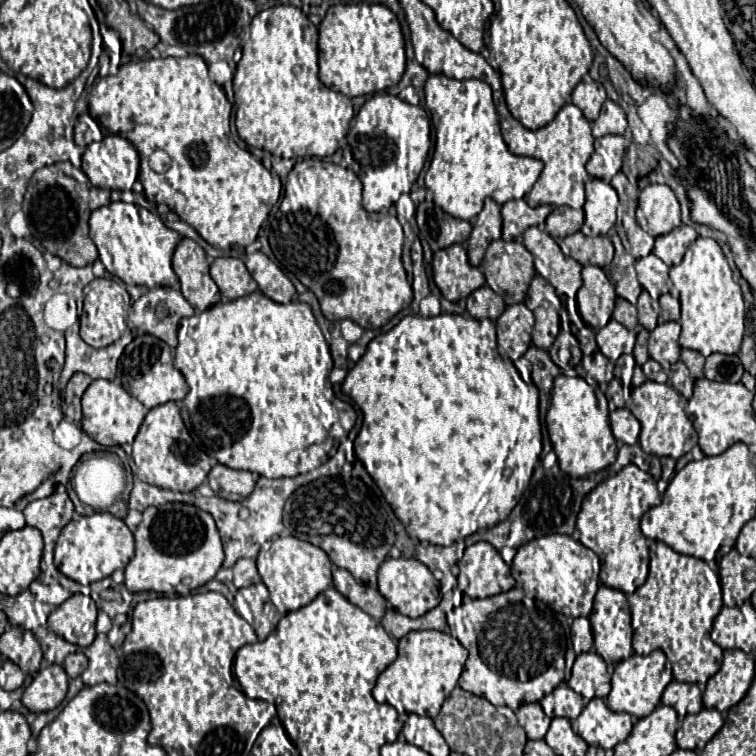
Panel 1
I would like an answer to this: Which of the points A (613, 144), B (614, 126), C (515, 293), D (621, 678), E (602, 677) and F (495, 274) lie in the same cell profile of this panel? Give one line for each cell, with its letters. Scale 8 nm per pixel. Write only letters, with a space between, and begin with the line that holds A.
A
B
C F
D
E

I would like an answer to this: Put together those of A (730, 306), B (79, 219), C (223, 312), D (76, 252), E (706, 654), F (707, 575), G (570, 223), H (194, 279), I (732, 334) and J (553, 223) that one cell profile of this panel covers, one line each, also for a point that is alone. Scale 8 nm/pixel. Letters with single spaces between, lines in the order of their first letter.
A I
B D
C
E F
G J
H

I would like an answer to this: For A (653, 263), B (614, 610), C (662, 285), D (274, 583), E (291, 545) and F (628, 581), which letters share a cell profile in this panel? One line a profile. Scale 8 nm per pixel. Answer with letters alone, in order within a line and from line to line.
A C
B
D E
F

